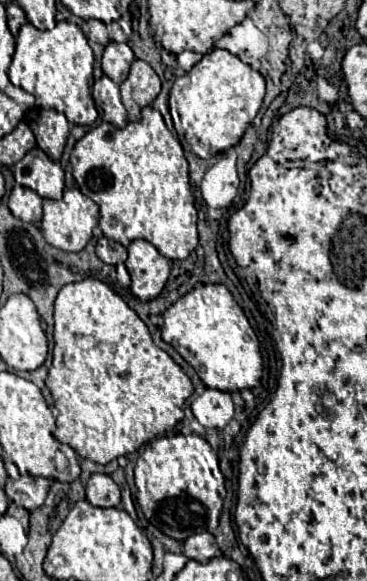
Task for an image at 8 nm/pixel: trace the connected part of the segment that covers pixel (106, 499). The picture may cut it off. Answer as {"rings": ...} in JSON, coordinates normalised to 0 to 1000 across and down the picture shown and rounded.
{"rings":[[[248,816],[232,843],[237,843],[237,861],[253,871],[297,874],[297,871],[324,871],[330,864],[324,836],[302,826],[297,816]]]}

